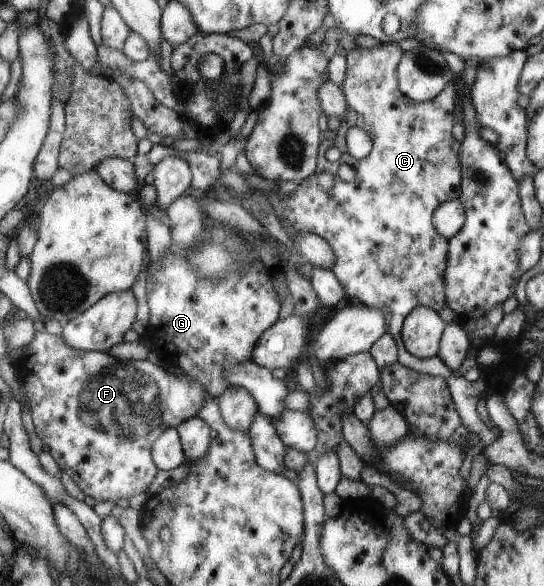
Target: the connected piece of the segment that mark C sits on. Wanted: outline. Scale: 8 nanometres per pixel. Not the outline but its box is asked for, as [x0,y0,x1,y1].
[266,43,461,379]

